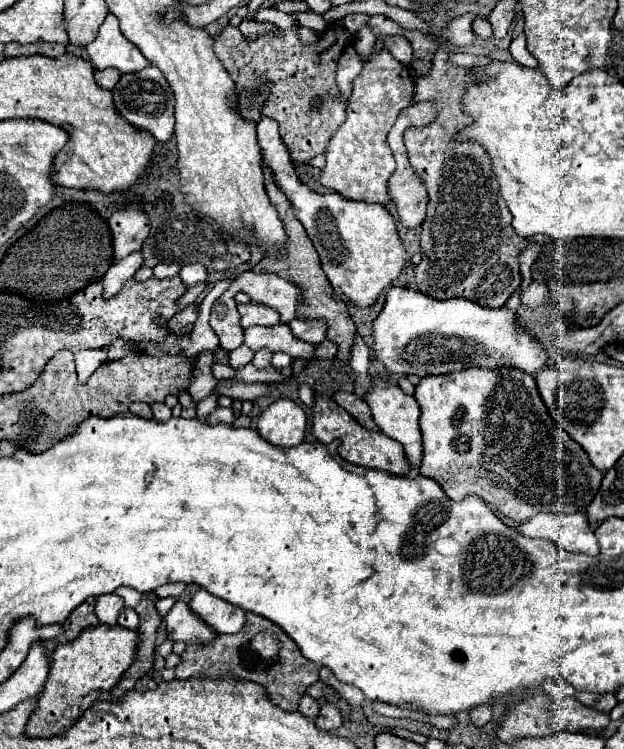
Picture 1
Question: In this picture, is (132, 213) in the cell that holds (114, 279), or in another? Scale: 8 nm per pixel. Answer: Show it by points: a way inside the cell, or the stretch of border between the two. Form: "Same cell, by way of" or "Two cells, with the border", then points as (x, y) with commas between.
Two cells, with the border (114, 261), (121, 260), (121, 258), (125, 258), (125, 256), (128, 256), (129, 254), (132, 254), (133, 252), (136, 252), (137, 250), (141, 249)

